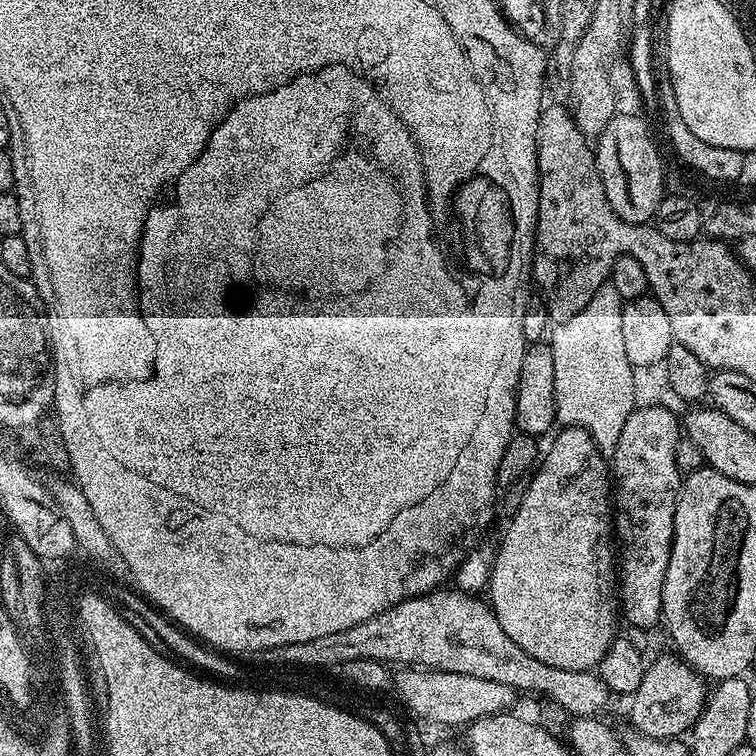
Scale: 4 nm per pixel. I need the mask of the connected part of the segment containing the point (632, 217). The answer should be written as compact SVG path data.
M617 114L594 144L596 169L602 178L610 206L626 222L646 224L655 217L666 195L665 163L661 149L652 141L648 128L636 116Z

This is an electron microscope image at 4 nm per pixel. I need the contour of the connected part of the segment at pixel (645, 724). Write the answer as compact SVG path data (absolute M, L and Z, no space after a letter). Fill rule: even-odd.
M671 655L660 656L653 664L651 661L645 667L642 686L638 686L638 690L630 700L632 703L631 727L637 732L659 740L683 737L700 717L700 711L704 709L706 699L705 681L700 673L680 659L679 655Z

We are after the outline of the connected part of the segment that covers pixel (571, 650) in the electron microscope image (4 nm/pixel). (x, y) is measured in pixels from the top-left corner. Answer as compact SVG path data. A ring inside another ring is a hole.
M567 426L555 433L556 441L543 453L538 467L531 473L530 488L523 499L522 506L507 521L508 529L500 540L500 549L495 549L492 558L492 572L488 575L486 585L487 599L492 606L492 613L502 622L502 630L522 646L526 654L538 658L538 662L546 662L546 666L558 666L562 670L595 669L606 654L606 650L617 639L616 616L618 620L618 568L614 563L614 504L610 499L610 464L605 453L598 450L594 438L586 430Z

